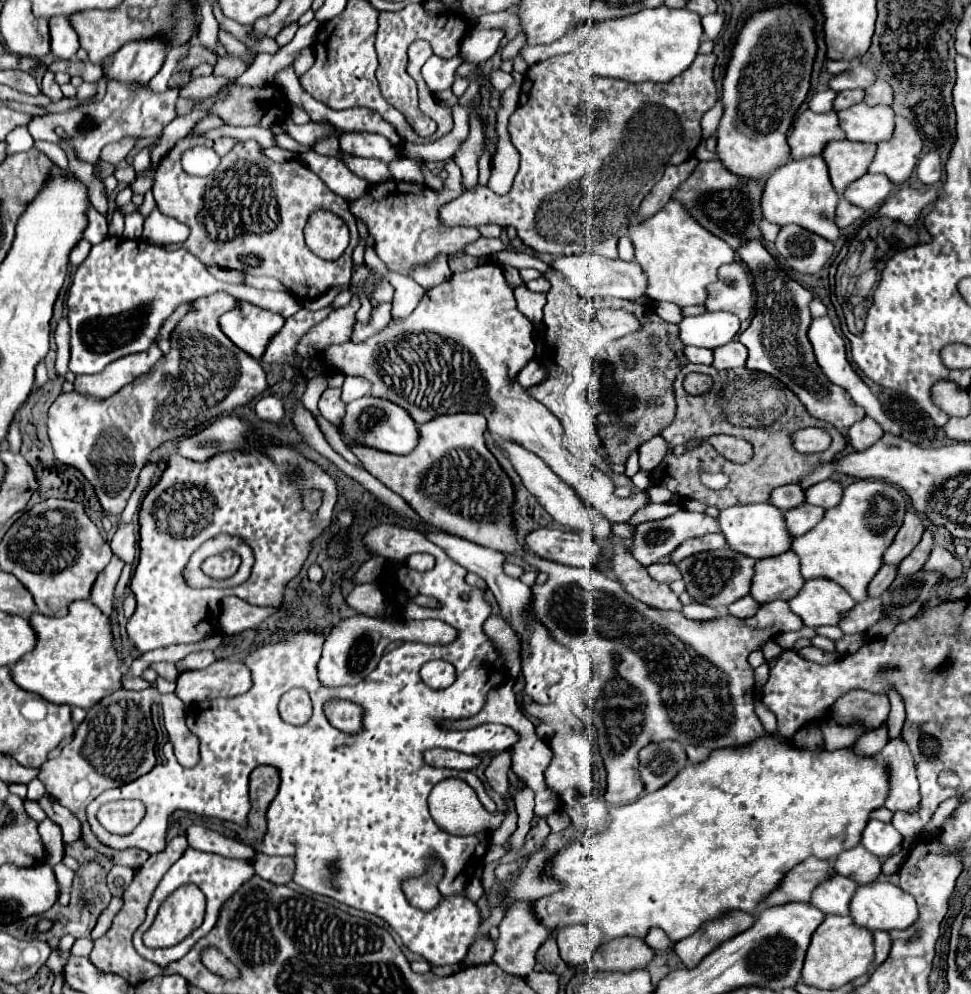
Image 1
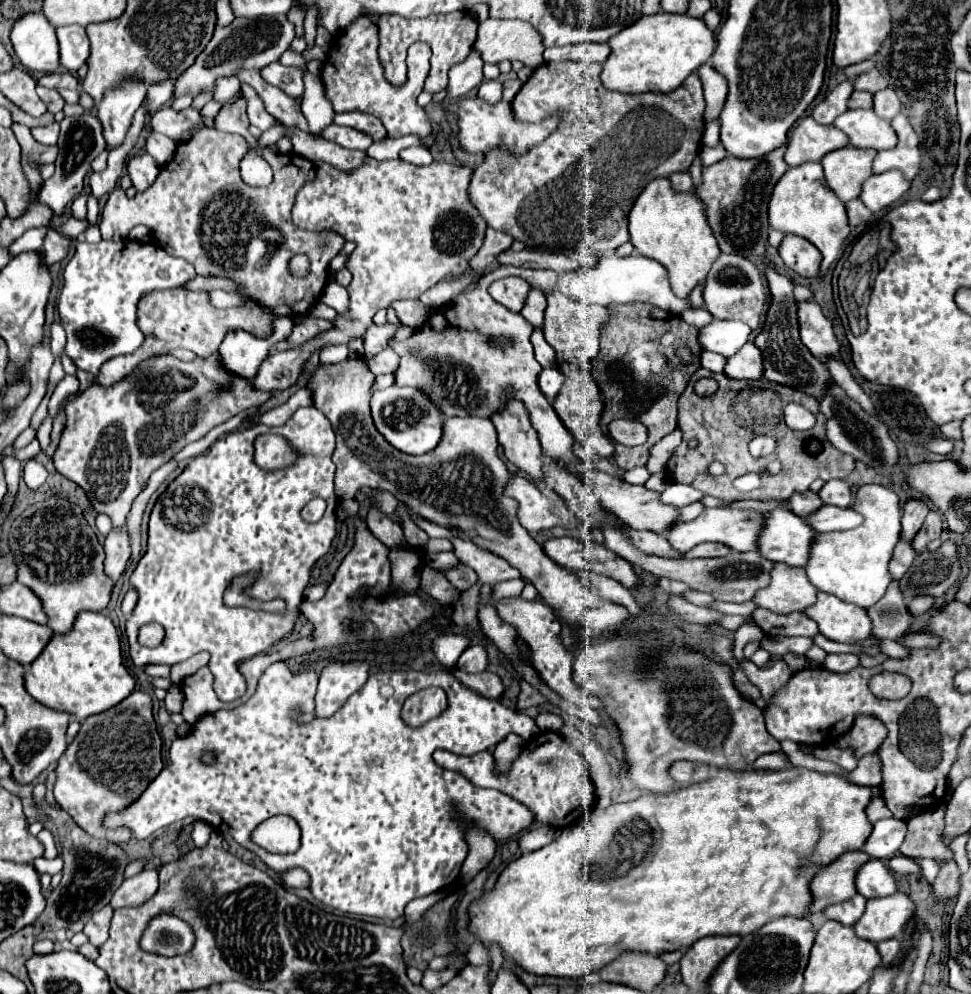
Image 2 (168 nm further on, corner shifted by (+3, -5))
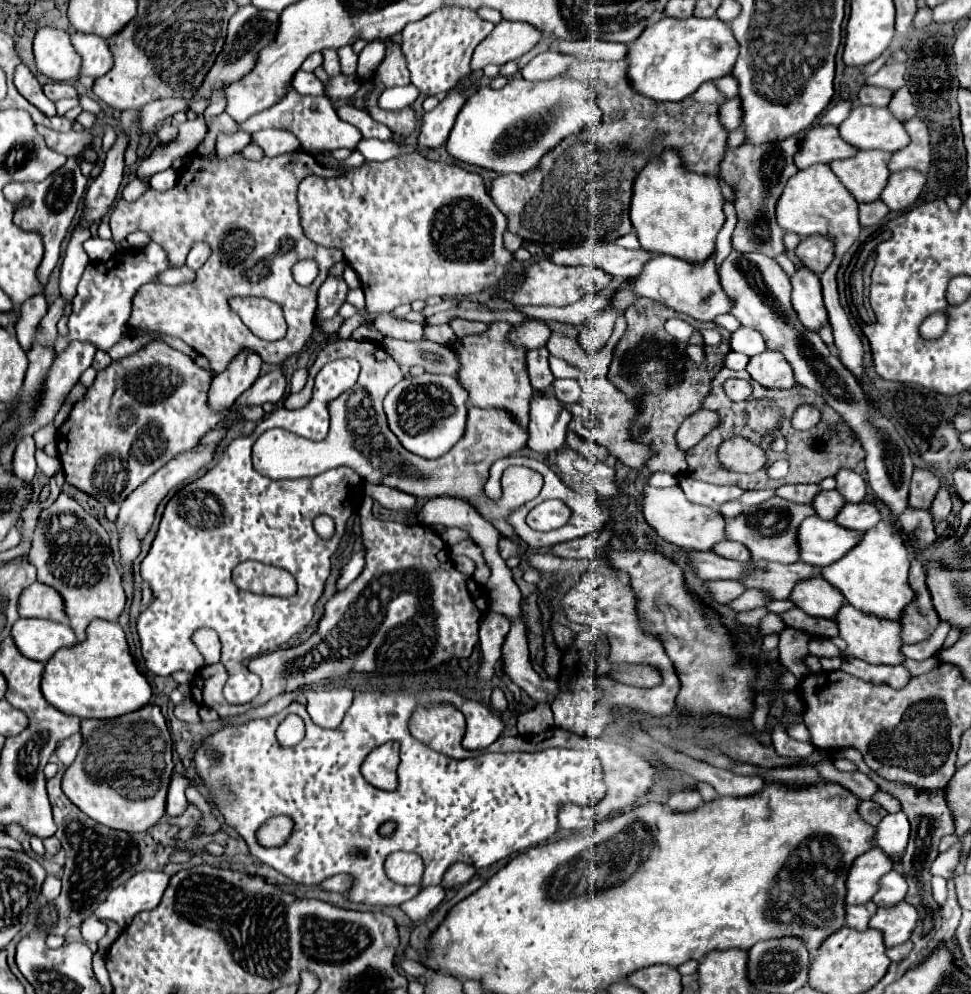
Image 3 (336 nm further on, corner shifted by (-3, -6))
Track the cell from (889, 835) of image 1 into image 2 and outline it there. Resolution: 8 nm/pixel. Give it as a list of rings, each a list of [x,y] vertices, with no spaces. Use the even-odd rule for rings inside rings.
[[[897,818],[879,820],[873,824],[873,832],[867,838],[867,842],[863,844],[861,852],[869,854],[871,858],[877,858],[877,860],[887,860],[903,844],[905,830],[907,830],[907,826],[903,820],[897,820]]]

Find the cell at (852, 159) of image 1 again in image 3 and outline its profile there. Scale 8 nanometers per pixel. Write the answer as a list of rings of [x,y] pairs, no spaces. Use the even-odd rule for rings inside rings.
[[[859,151],[851,159],[833,161],[831,169],[859,203],[877,201],[889,179],[891,153]]]

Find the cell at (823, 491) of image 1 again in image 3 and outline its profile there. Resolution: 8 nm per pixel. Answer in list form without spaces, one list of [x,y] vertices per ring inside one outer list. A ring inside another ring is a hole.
[[[841,469],[835,475],[835,479],[837,479],[837,491],[843,493],[843,497],[849,503],[863,501],[865,493],[867,493],[867,483],[865,483],[865,479],[859,473],[855,473],[851,469]]]

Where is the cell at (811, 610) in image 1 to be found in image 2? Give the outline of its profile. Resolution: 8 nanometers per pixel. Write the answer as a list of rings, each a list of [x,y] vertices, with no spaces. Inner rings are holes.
[[[819,592],[817,602],[805,614],[819,624],[819,632],[825,638],[835,642],[861,642],[871,634],[871,620],[863,608],[827,592]]]

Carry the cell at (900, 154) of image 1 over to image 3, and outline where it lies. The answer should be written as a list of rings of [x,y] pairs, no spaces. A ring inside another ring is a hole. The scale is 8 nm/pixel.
[[[913,117],[913,119],[909,119],[903,125],[905,125],[909,137],[911,137],[911,143],[905,149],[893,153],[889,169],[893,173],[895,171],[903,171],[903,169],[917,169],[921,173],[927,173],[929,165],[931,165],[929,129],[919,117]]]

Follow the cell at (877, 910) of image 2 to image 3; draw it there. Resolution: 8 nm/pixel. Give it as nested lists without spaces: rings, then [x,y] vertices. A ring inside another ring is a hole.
[[[901,901],[897,907],[877,909],[877,913],[869,921],[869,927],[879,929],[883,933],[887,947],[895,947],[911,937],[915,923],[917,923],[915,907]]]

